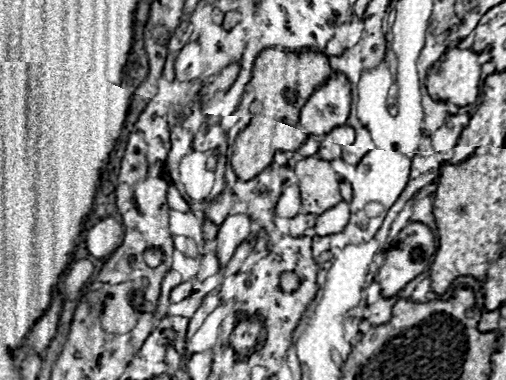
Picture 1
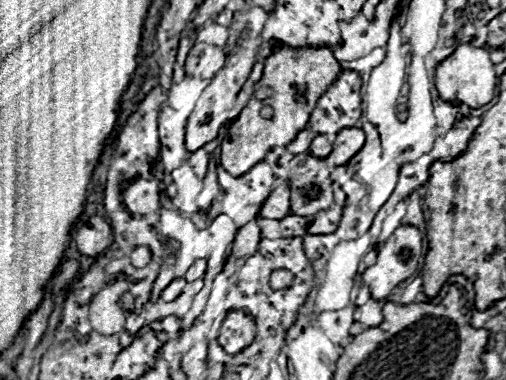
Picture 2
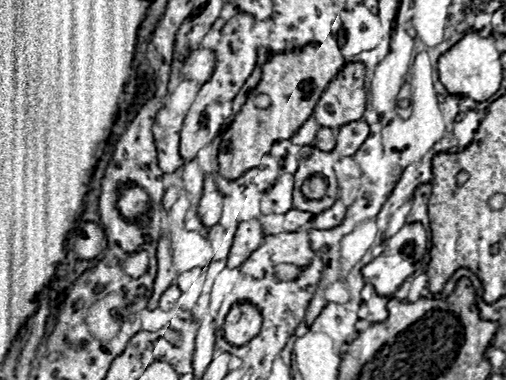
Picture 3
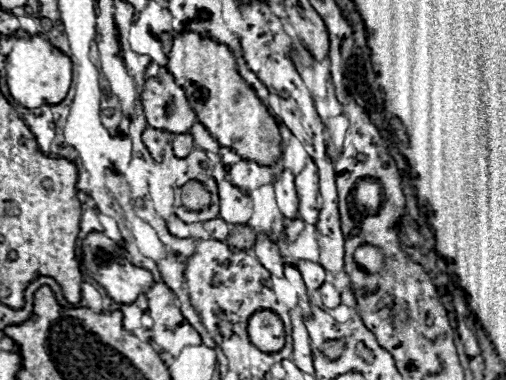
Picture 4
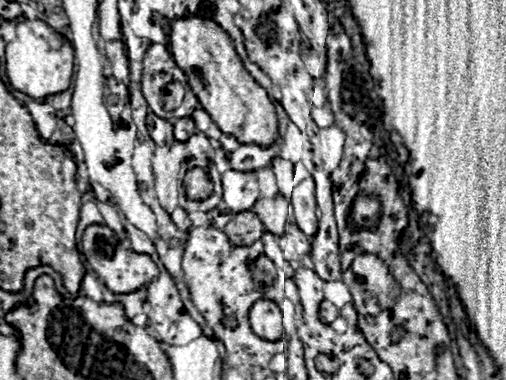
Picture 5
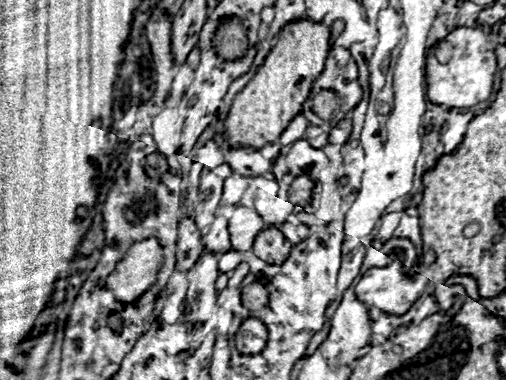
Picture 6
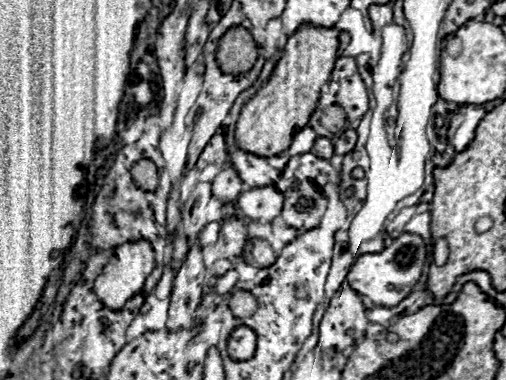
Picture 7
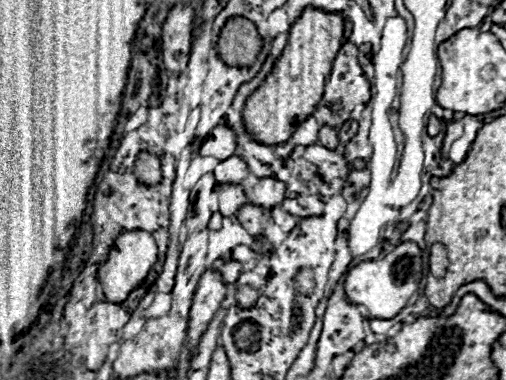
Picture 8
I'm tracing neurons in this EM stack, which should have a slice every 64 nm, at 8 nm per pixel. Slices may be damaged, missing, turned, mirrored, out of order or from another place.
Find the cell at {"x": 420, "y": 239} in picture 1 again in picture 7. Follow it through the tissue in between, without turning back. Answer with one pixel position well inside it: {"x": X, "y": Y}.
{"x": 387, "y": 277}

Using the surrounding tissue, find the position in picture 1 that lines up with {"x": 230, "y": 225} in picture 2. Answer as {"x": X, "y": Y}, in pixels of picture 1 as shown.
{"x": 240, "y": 226}

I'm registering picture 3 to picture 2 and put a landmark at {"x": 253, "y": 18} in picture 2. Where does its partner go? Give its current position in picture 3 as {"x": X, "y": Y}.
{"x": 249, "y": 25}

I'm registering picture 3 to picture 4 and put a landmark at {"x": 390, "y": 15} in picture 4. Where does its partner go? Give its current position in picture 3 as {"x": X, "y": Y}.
{"x": 111, "y": 22}

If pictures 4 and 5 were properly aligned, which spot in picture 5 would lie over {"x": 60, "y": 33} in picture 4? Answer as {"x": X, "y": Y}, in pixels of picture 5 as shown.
{"x": 62, "y": 21}

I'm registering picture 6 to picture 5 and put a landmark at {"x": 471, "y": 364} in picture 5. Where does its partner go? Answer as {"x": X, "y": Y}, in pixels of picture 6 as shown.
{"x": 41, "y": 356}

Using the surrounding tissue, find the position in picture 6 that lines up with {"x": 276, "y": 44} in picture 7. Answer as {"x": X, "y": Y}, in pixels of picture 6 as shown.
{"x": 270, "y": 31}

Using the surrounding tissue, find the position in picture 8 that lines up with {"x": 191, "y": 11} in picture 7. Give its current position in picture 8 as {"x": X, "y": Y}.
{"x": 194, "y": 2}

